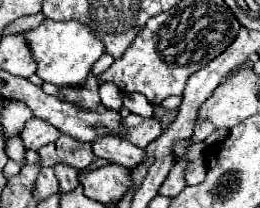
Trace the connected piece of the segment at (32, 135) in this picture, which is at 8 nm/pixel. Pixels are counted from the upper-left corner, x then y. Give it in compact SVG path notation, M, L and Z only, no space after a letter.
M31 118L31 120L27 122L27 128L23 128L21 140L25 142L27 150L39 150L39 148L55 142L59 136L61 136L61 132L59 132L55 126L47 124L45 120Z

